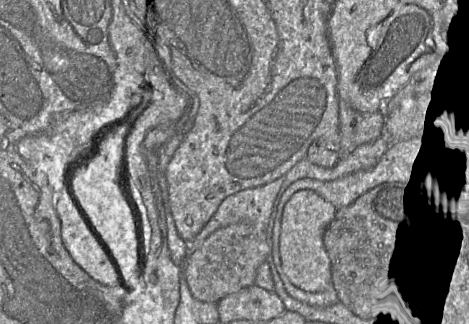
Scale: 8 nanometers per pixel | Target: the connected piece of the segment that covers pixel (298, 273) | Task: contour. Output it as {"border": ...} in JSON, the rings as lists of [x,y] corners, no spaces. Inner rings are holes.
{"border":[[[312,190],[296,192],[283,209],[280,256],[289,281],[306,292],[319,292],[332,285],[331,265],[323,244],[323,234],[337,209]]]}

